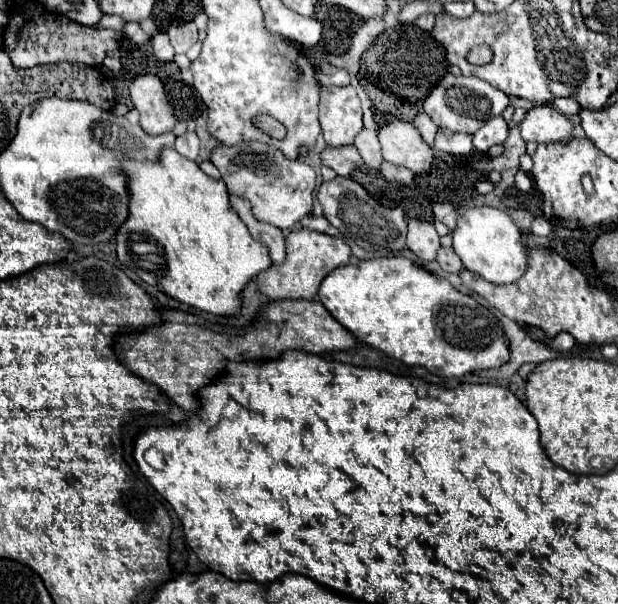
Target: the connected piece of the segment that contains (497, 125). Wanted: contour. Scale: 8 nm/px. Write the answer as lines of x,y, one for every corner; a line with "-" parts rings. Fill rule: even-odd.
495,117
491,121
487,121
475,135
473,135
473,145
477,151
487,153
489,147
499,145
507,139
507,123
503,121
503,117

